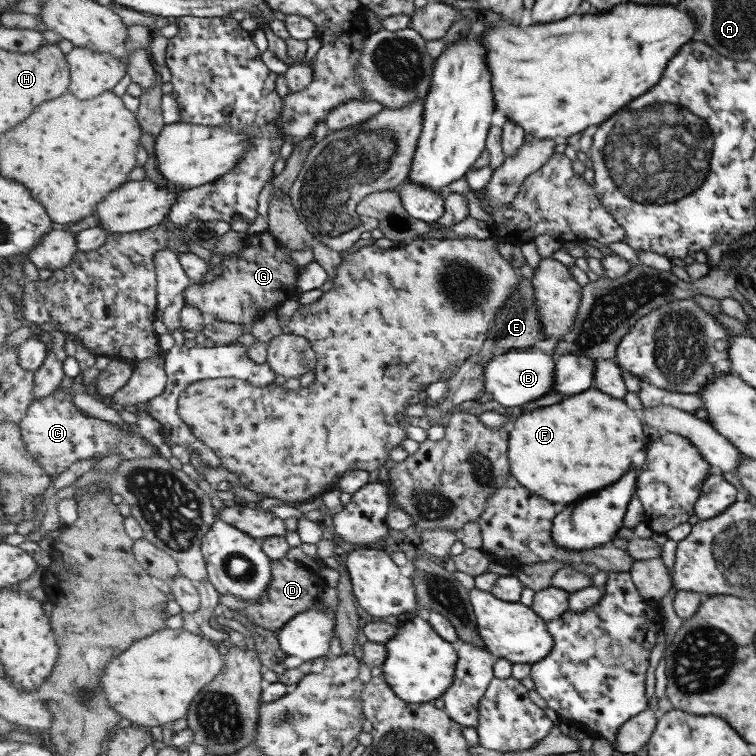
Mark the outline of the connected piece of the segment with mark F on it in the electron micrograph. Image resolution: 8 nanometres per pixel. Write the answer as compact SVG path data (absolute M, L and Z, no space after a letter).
M591 387L516 419L508 450L512 476L533 494L567 506L621 480L632 468L631 456L643 448L643 436L643 421L633 407Z

